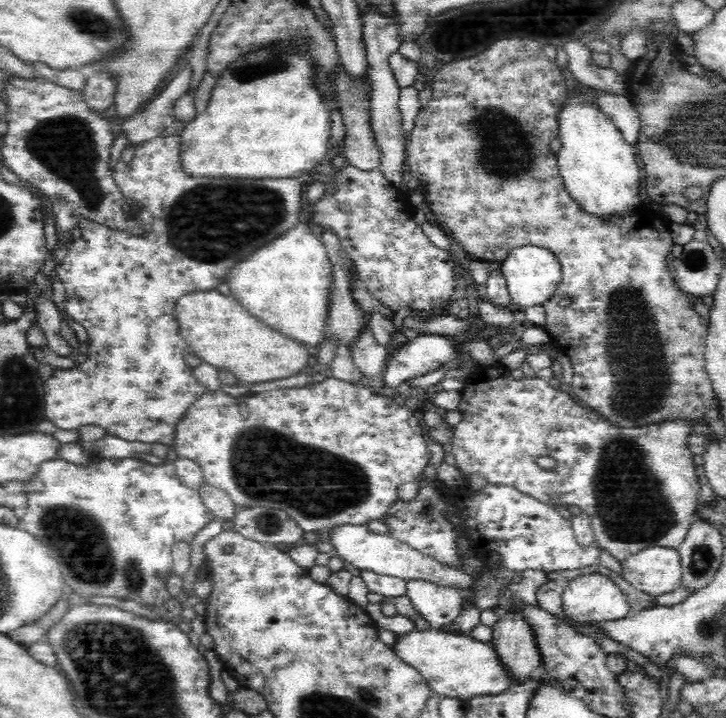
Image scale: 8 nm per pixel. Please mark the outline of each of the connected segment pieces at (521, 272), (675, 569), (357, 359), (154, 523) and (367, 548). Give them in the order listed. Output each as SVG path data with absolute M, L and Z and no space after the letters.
M528 245L516 247L501 261L500 270L506 279L507 289L511 302L515 308L524 309L527 306L536 306L551 300L559 288L562 278L562 266L558 257L548 250L548 247Z
M652 546L624 558L621 562L623 578L636 588L660 596L676 590L682 582L682 567L679 550Z
M367 326L363 328L354 342L351 353L355 367L369 379L382 375L381 370L384 370L384 364L388 360L386 346L376 341Z
M88 446L88 460L84 464L74 464L72 460L52 459L45 460L40 464L40 468L30 480L24 480L24 495L27 496L27 513L22 517L24 529L32 536L35 536L50 555L60 563L60 570L64 577L65 584L72 588L73 592L80 596L114 596L122 600L133 600L138 604L144 604L148 608L164 608L164 604L170 601L171 595L168 593L168 580L172 580L174 546L180 542L192 542L192 538L214 520L215 516L203 503L199 492L194 488L184 485L176 475L173 465L164 464L153 465L142 462L139 459L129 458L129 456L100 456L100 452Z
M343 524L333 529L329 542L333 544L345 566L374 571L378 574L386 574L405 580L424 579L440 585L454 585L454 587L456 584L459 584L460 587L473 585L473 578L469 578L467 574L455 570L452 566L436 563L432 557L422 555L416 549L408 547L408 544L389 534L374 533L368 529L367 525Z

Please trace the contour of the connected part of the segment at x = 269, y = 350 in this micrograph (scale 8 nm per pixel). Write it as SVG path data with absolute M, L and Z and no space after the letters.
M216 289L188 292L176 300L175 317L188 350L203 362L234 373L241 384L290 378L302 372L310 360L303 343L266 326L231 294L220 294Z

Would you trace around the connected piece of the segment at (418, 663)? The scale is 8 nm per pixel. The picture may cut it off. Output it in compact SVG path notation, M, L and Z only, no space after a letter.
M436 628L427 630L414 629L410 634L396 636L396 642L392 648L406 664L411 664L426 679L428 686L434 693L442 697L470 701L481 695L500 695L508 691L515 684L512 676L508 675L508 670L504 667L503 661L496 653L496 648L491 642L480 642L473 639L469 634L447 632Z

